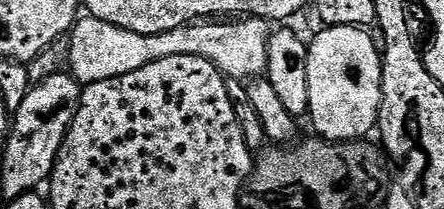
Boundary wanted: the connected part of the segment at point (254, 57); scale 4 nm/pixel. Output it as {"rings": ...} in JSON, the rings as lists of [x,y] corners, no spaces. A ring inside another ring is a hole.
{"rings":[[[81,17],[67,36],[70,41],[67,67],[78,83],[88,85],[135,73],[135,69],[143,69],[151,61],[163,61],[163,57],[203,57],[229,79],[252,81],[266,74],[270,34],[266,20],[250,17],[240,21],[197,21],[157,36],[140,36],[107,21]]]}

